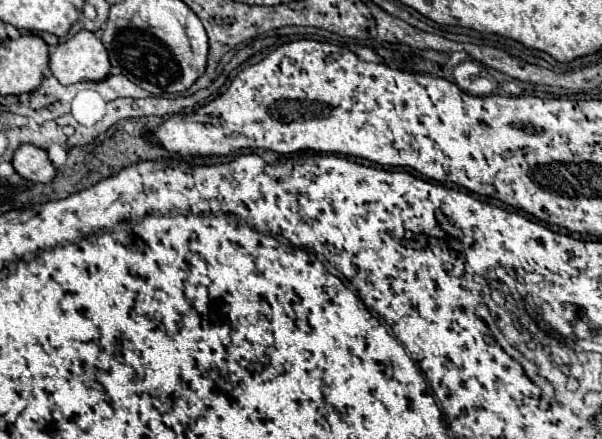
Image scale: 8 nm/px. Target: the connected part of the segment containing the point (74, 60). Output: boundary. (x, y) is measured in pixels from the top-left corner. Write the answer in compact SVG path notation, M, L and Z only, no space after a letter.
M83 29L73 39L55 47L49 67L63 85L71 85L105 79L111 63L103 43L91 31Z

